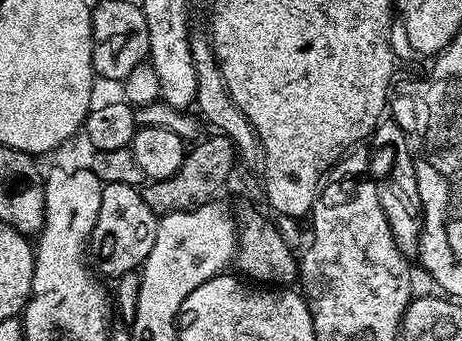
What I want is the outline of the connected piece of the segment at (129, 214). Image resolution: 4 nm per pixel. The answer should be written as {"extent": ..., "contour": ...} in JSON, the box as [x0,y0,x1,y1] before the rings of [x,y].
{"extent":[88,184,159,280],"contour":[[[105,184],[100,196],[100,216],[90,233],[88,254],[92,266],[99,275],[107,274],[117,280],[122,274],[137,271],[152,252],[152,240],[156,240],[159,215],[144,202],[141,189],[128,184]]]}

